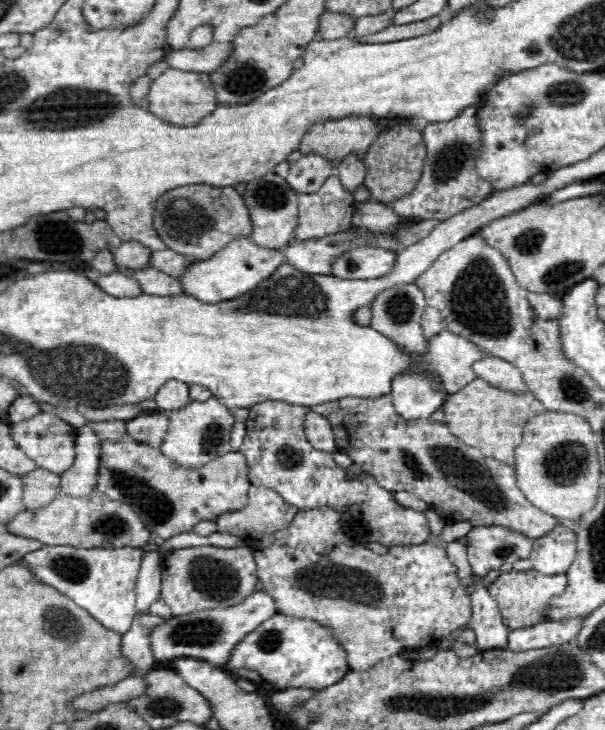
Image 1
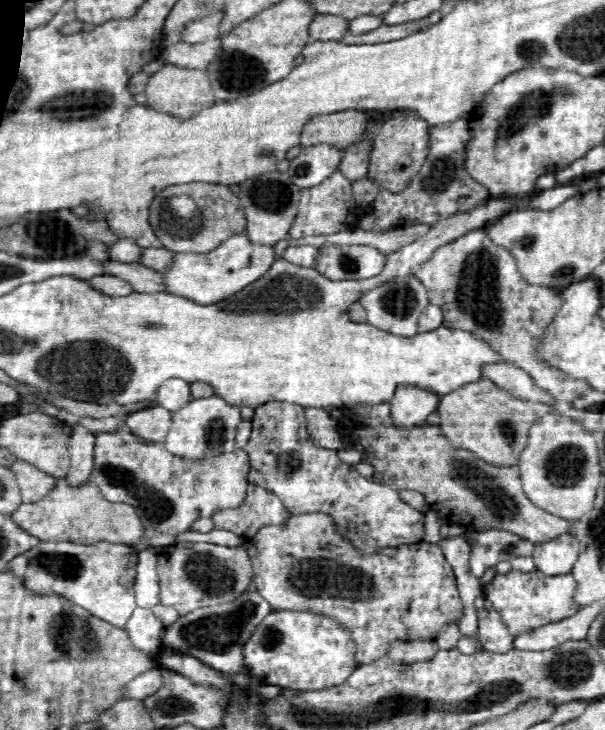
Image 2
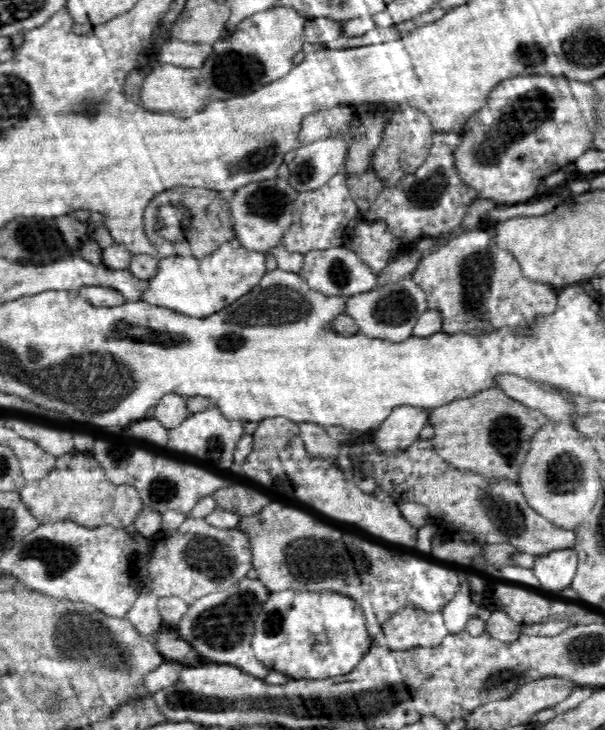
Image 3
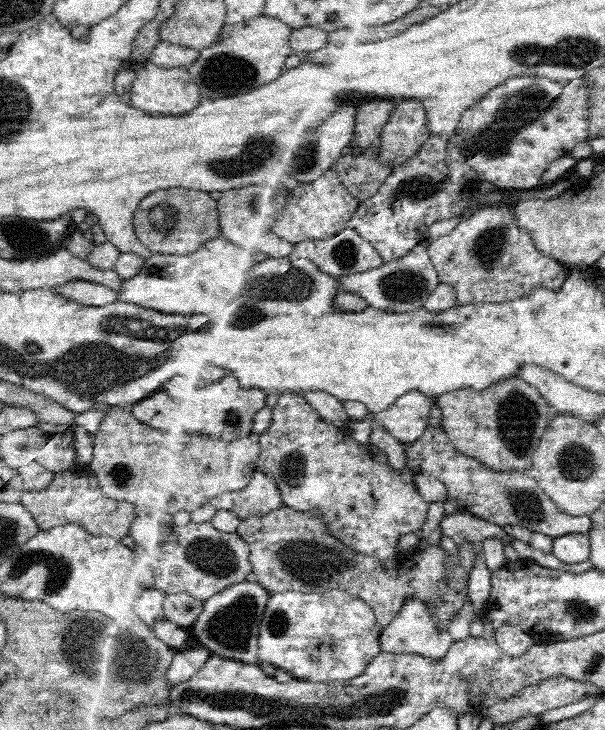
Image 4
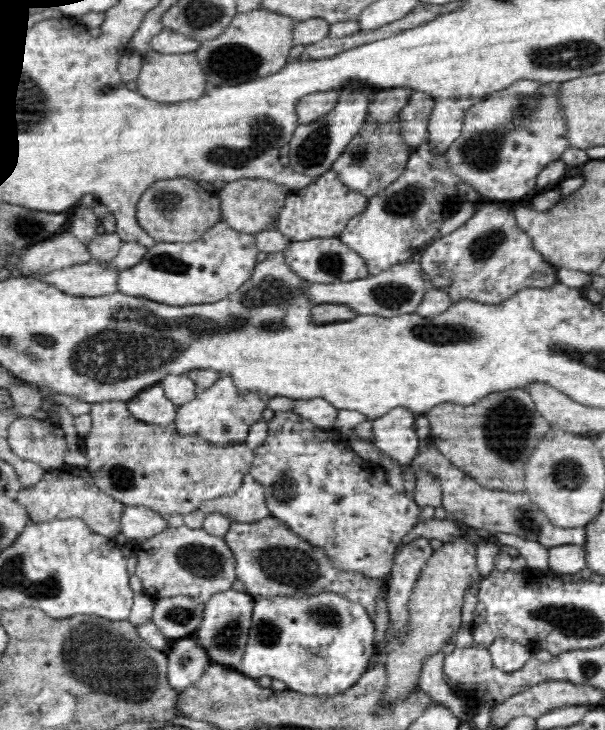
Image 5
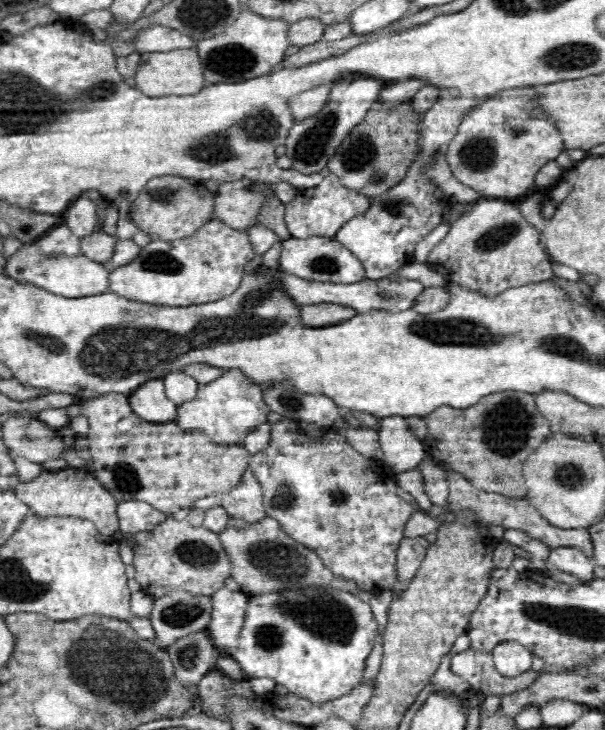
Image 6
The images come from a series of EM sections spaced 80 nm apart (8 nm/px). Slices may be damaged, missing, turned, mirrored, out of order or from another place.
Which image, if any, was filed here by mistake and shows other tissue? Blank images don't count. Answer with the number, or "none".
none

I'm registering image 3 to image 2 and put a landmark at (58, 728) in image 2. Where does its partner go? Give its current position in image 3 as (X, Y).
(59, 725)

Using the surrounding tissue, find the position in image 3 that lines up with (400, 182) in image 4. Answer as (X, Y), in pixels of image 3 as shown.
(403, 187)

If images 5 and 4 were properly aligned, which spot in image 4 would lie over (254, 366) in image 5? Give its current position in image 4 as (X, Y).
(263, 357)

